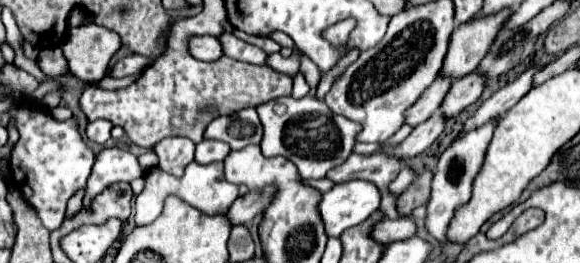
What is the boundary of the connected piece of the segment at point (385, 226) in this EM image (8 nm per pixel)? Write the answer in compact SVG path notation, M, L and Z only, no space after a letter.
M399 217L399 219L383 219L371 227L371 237L377 243L391 243L391 241L403 241L415 235L415 223L411 217Z

